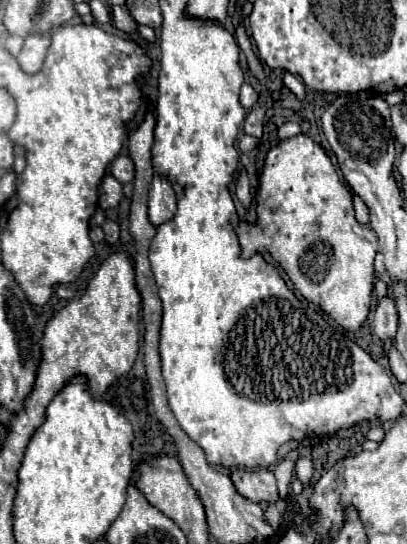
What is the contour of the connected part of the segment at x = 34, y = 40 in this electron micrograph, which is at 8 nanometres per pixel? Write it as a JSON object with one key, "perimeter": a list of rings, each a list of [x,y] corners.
{"perimeter":[[[29,35],[25,39],[25,47],[23,51],[17,55],[19,65],[23,67],[25,73],[37,73],[43,67],[47,49],[51,45],[51,37],[49,35]]]}

